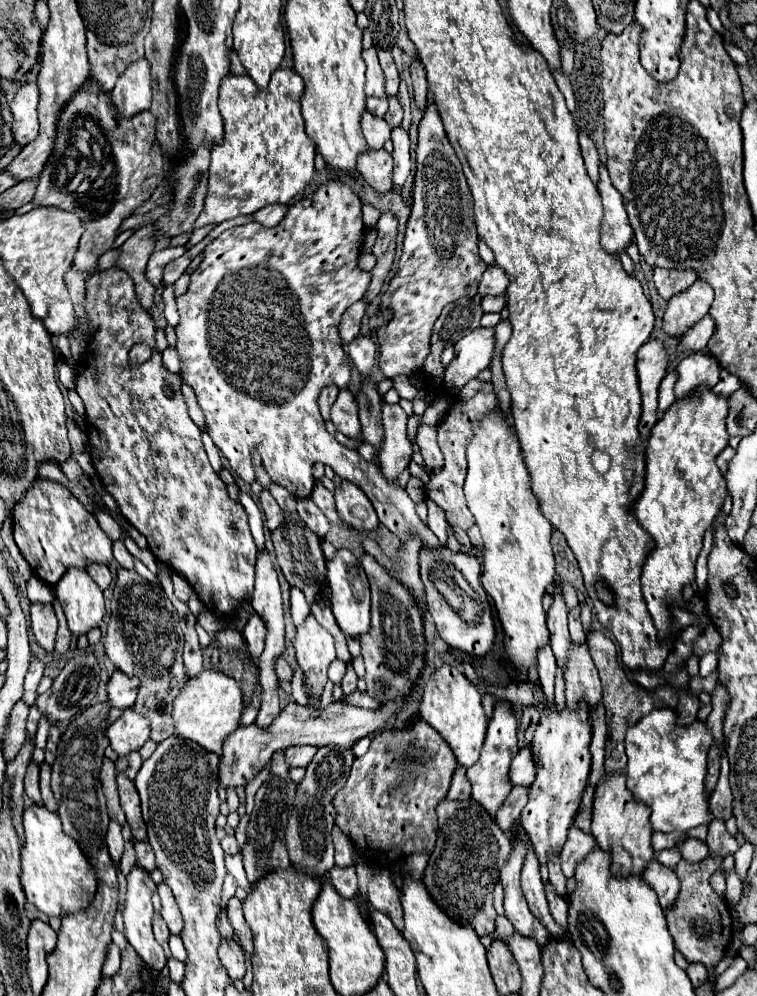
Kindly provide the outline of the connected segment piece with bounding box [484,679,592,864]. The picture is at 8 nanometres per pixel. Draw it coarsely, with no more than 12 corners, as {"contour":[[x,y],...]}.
{"contour":[[540,682],[484,686],[536,704],[538,776],[520,814],[540,864],[564,846],[590,774],[588,708],[546,708]]}

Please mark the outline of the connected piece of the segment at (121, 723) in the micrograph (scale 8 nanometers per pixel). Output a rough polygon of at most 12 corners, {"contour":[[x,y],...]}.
{"contour":[[136,710],[108,728],[118,756],[140,750],[150,738],[150,724]]}

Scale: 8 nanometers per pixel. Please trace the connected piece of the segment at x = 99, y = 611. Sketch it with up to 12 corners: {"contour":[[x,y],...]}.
{"contour":[[69,568],[56,596],[72,634],[102,622],[104,596],[86,569]]}

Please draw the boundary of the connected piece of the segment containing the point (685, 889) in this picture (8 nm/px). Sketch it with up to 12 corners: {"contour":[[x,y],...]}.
{"contour":[[722,858],[680,860],[668,930],[714,976],[732,940],[726,900],[710,886]]}

